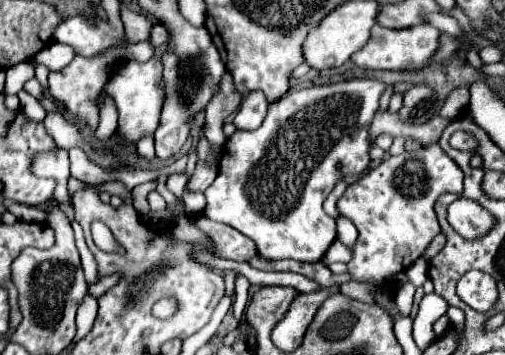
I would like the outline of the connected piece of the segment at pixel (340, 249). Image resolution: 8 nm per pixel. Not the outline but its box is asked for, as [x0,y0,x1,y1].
[322,241,353,266]

